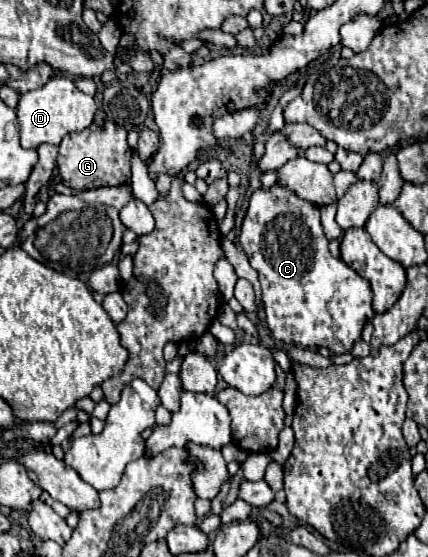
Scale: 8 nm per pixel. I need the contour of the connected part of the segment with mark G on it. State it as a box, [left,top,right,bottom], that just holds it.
[56,122,132,190]

